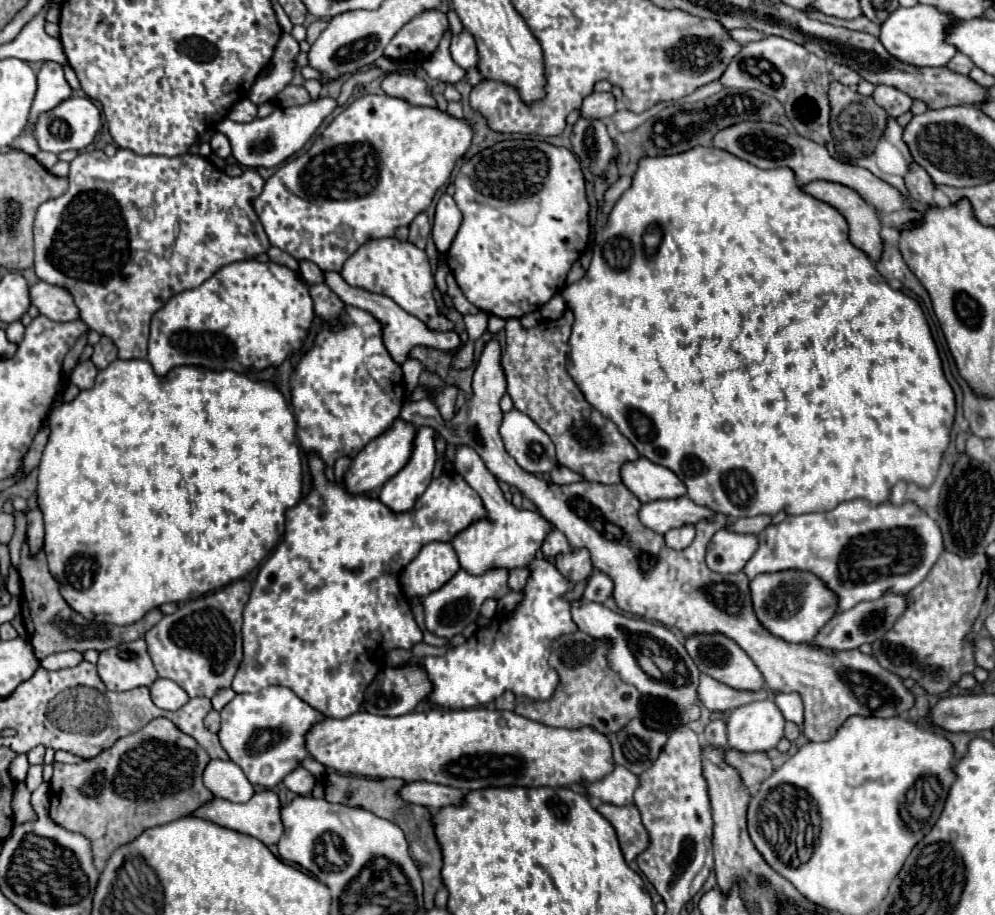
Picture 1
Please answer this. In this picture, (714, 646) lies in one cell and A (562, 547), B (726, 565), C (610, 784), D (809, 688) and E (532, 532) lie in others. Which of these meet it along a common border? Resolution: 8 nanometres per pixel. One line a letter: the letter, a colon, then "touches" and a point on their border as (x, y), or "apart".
A: apart
B: apart
C: apart
D: touches (739, 647)
E: apart

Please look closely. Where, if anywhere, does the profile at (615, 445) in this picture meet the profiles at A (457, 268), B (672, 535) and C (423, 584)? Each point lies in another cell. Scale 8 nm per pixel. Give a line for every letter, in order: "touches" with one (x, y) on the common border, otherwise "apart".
A: touches (512, 318)
B: apart
C: apart

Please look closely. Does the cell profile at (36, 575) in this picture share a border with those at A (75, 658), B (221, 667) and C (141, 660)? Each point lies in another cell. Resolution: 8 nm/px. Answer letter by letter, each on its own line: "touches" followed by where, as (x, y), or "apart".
A: touches (61, 651)
B: touches (151, 626)
C: touches (121, 643)

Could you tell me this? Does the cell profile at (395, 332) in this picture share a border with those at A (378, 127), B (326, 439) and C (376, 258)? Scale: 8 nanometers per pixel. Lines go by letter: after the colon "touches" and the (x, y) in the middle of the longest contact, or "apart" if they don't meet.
A: touches (331, 270)
B: touches (381, 331)
C: touches (395, 303)

